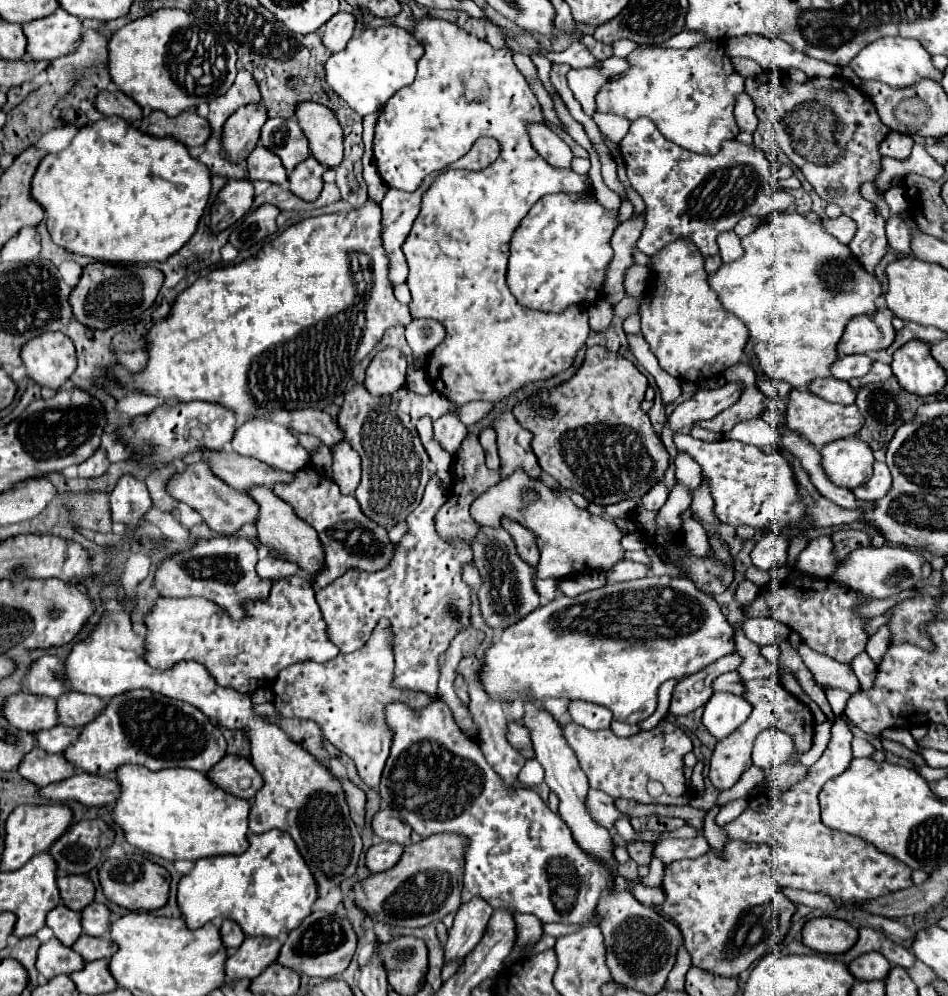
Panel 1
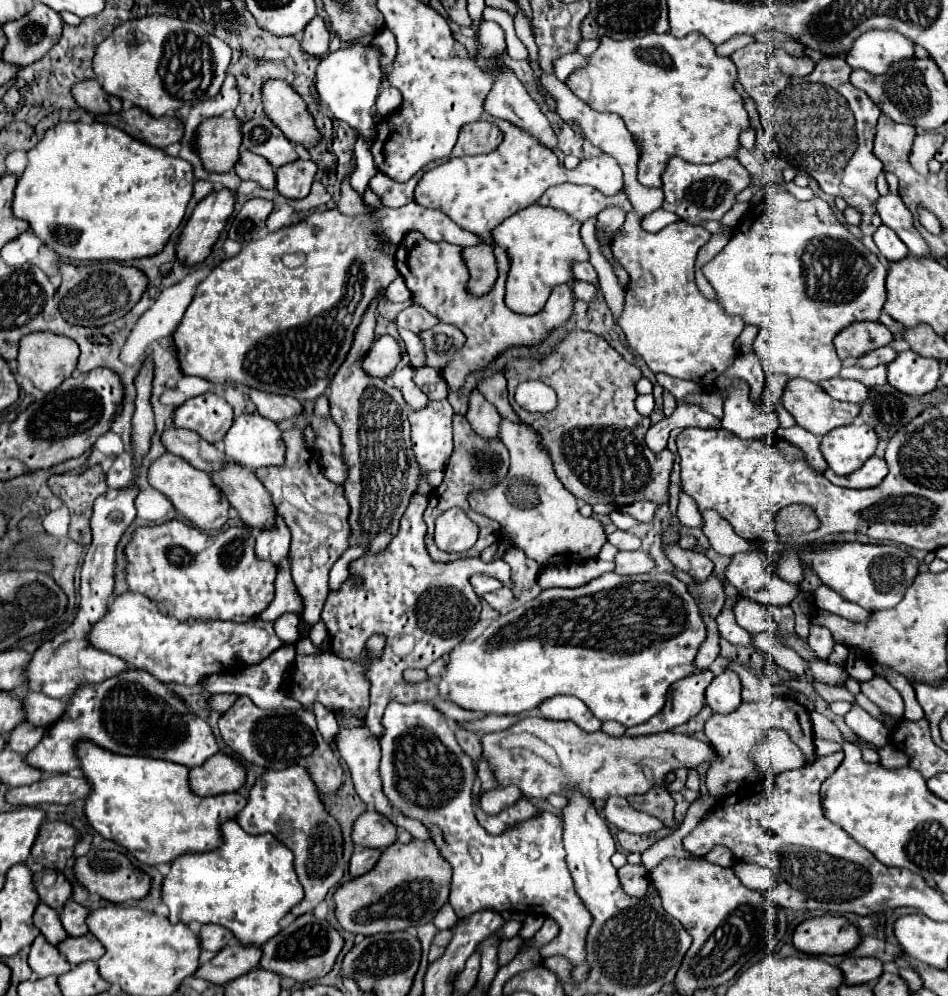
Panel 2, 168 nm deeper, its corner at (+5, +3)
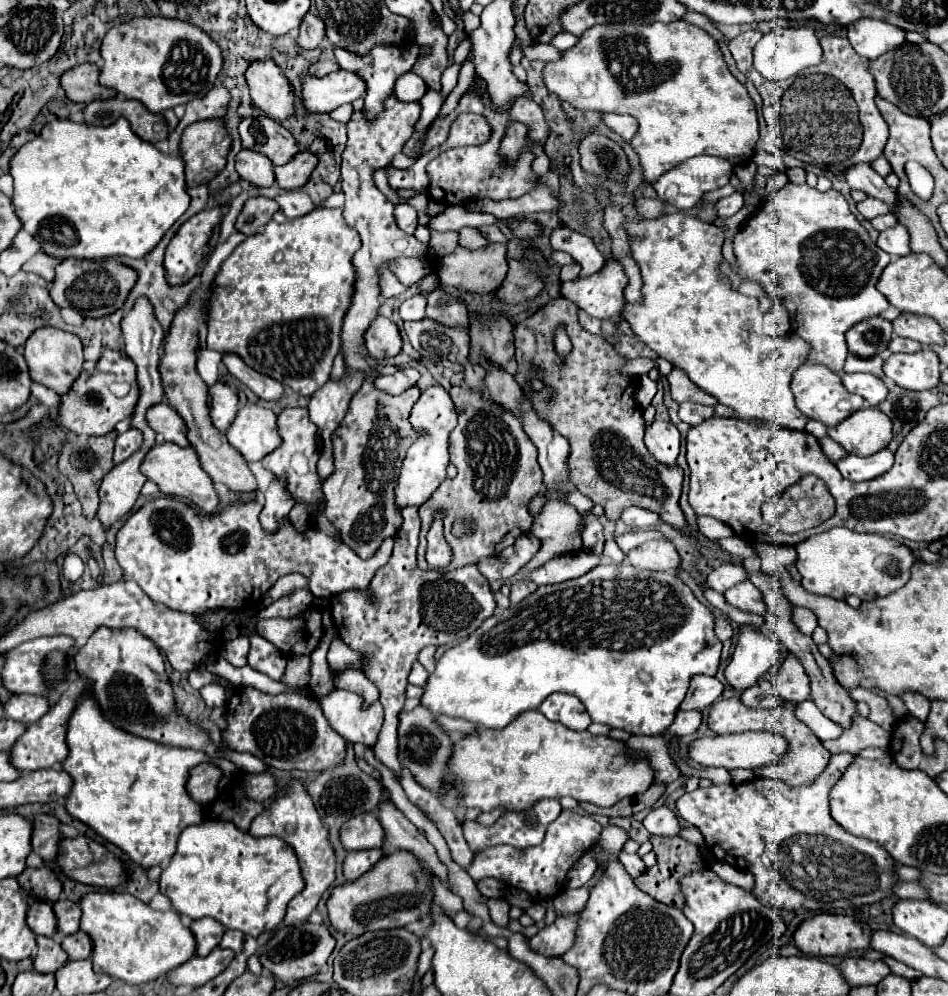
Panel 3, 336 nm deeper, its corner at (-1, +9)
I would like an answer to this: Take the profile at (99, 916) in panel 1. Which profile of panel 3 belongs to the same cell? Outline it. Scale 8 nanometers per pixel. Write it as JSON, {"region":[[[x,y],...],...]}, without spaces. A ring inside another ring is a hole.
{"region":[[[58,900],[54,906],[56,918],[58,918],[58,932],[62,934],[74,934],[80,930],[80,908],[76,902],[70,900]]]}

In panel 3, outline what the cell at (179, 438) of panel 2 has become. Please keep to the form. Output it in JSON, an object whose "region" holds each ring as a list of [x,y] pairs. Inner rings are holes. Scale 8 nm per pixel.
{"region":[[[156,404],[146,412],[146,420],[154,432],[164,436],[166,442],[174,442],[182,448],[190,448],[190,444],[188,444],[190,440],[186,436],[186,424],[184,424],[182,416],[178,416],[178,412],[174,412],[174,408],[170,408],[166,404]]]}

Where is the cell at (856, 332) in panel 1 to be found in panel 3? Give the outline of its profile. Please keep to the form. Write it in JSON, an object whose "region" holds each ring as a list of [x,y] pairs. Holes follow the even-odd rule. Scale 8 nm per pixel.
{"region":[[[880,316],[864,318],[846,332],[846,344],[850,354],[860,358],[880,354],[890,340],[892,340],[892,322]]]}

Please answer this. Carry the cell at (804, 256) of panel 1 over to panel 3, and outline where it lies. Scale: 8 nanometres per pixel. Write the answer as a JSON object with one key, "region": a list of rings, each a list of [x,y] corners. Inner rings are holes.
{"region":[[[784,184],[772,196],[768,196],[764,206],[742,224],[740,232],[734,236],[734,256],[734,274],[740,276],[742,282],[754,280],[764,288],[768,298],[781,300],[790,318],[790,332],[810,344],[806,362],[822,364],[832,372],[840,372],[846,362],[846,330],[862,318],[878,316],[888,308],[888,300],[878,292],[876,284],[882,276],[882,270],[890,264],[890,256],[870,242],[868,232],[850,212],[848,202],[840,192],[818,192],[808,184]]]}

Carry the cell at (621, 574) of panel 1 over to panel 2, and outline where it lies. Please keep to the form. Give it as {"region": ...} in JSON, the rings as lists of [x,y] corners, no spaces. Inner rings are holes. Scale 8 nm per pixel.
{"region":[[[632,550],[632,552],[618,552],[616,554],[616,572],[618,574],[626,574],[626,576],[634,576],[634,574],[644,574],[654,570],[654,560],[648,552],[644,550]]]}

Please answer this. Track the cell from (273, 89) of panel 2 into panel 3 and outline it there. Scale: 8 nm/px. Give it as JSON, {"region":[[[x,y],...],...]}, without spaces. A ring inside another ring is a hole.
{"region":[[[258,60],[246,70],[252,102],[262,108],[270,118],[284,122],[294,114],[294,86],[274,64],[274,60]]]}

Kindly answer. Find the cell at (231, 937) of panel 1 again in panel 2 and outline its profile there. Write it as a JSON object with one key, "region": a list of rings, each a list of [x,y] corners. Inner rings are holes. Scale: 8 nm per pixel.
{"region":[[[202,924],[198,938],[200,938],[200,948],[202,950],[218,952],[218,950],[222,950],[228,944],[228,940],[232,938],[232,932],[230,930],[224,930],[224,926]]]}

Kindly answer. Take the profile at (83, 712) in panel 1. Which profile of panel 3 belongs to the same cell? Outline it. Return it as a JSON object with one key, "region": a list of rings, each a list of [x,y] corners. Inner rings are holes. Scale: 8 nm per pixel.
{"region":[[[14,694],[6,704],[4,704],[6,716],[24,722],[24,724],[34,724],[38,722],[48,710],[50,702],[46,696],[32,696],[32,694]]]}

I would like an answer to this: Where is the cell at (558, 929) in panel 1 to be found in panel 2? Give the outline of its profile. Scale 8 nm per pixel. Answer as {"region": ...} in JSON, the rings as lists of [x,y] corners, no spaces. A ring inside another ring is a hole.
{"region":[[[526,916],[524,924],[520,928],[520,938],[532,938],[540,930],[542,922],[544,922],[542,916]]]}

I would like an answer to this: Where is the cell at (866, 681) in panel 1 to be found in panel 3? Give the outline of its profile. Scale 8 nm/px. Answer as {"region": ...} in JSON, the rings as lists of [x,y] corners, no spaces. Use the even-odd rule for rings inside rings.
{"region":[[[902,692],[900,700],[904,702],[904,706],[908,708],[908,712],[916,718],[920,718],[922,722],[926,722],[926,716],[930,712],[930,700],[926,700],[924,696],[918,696],[916,692]]]}

